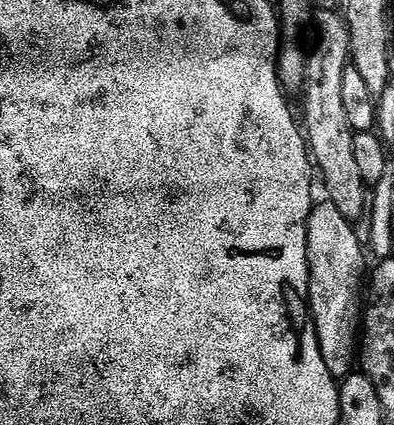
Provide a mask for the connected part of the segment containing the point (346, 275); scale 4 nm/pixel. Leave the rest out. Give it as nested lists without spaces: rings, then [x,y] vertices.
[[[327,202],[317,203],[313,207],[312,213],[308,215],[308,307],[310,309],[310,319],[316,330],[318,346],[322,350],[322,358],[326,362],[326,370],[330,370],[330,374],[338,382],[343,381],[346,376],[353,375],[354,361],[358,356],[358,333],[362,328],[362,285],[366,280],[366,268],[364,272],[364,252],[366,256],[366,248],[360,245],[360,240],[356,237],[356,232],[352,228],[355,228],[353,221],[342,218],[342,214],[338,214],[338,210],[334,205]]]

